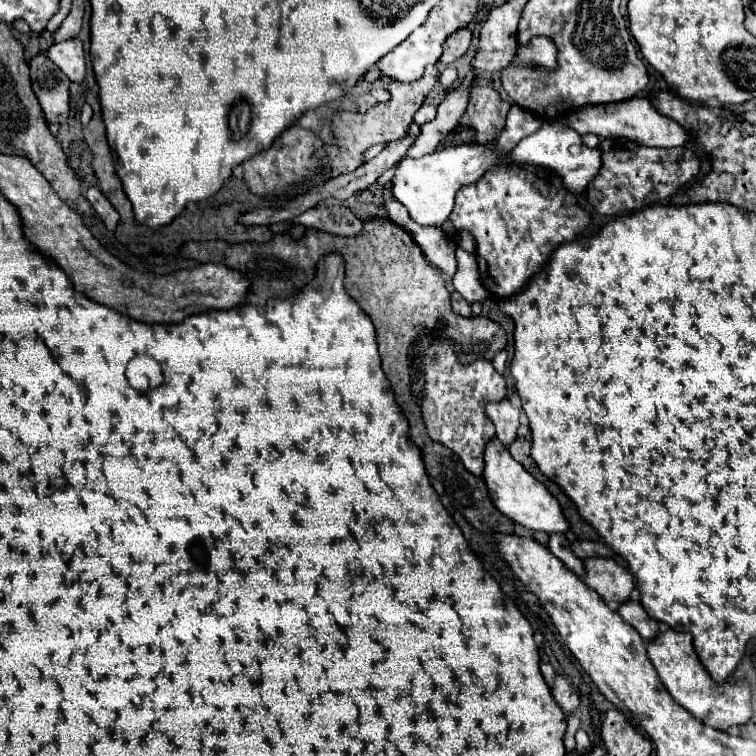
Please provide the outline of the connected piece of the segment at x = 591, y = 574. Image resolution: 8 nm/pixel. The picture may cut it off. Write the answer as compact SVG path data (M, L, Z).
M593 557L585 559L585 583L599 593L605 603L621 605L629 599L635 583L629 569L621 567L613 559Z

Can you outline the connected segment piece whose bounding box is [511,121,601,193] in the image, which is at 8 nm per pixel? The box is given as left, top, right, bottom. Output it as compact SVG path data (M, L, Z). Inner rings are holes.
M543 121L537 133L521 139L517 147L511 149L511 159L515 163L531 163L537 167L553 169L561 177L565 189L569 189L571 193L583 193L601 167L601 151L585 147L579 133L567 125L561 125L559 121Z

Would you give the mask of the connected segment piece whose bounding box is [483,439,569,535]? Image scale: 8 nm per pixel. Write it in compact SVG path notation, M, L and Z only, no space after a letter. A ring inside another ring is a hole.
M493 439L487 449L485 449L485 483L489 489L489 497L493 499L495 507L509 517L511 521L533 529L533 531L543 531L543 533L565 533L569 531L569 523L561 513L561 507L557 499L547 491L547 487L531 477L521 463L517 463L511 453L497 441Z

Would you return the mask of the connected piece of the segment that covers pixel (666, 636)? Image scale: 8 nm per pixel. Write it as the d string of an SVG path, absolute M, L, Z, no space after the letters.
M669 629L669 631L665 631L665 633L659 633L653 641L649 641L647 653L649 653L649 659L651 659L651 663L655 665L655 669L657 669L659 677L661 677L665 689L671 693L671 697L673 697L681 707L685 707L693 717L697 717L699 721L707 721L707 719L709 719L709 725L711 725L713 729L727 731L729 727L733 727L733 725L745 725L745 723L751 719L751 715L753 715L753 711L751 711L751 689L749 689L747 681L741 679L741 681L737 681L737 683L733 683L733 685L731 685L729 681L725 681L723 685L721 685L721 683L715 683L715 681L711 679L711 675L705 671L705 667L701 665L697 653L695 653L695 649L693 649L691 633L679 633L679 631L673 631L673 629Z

